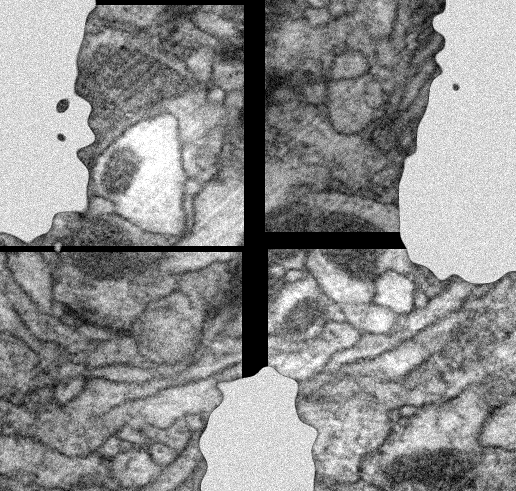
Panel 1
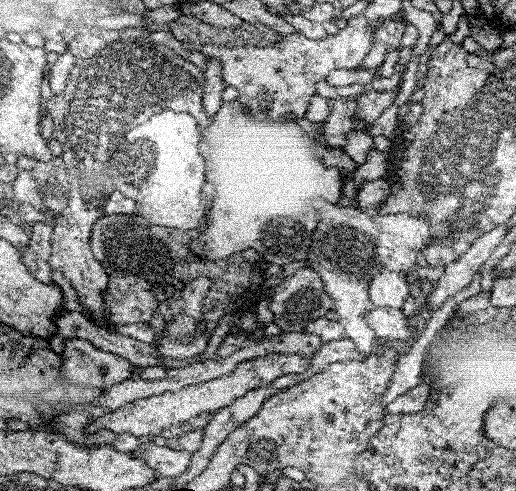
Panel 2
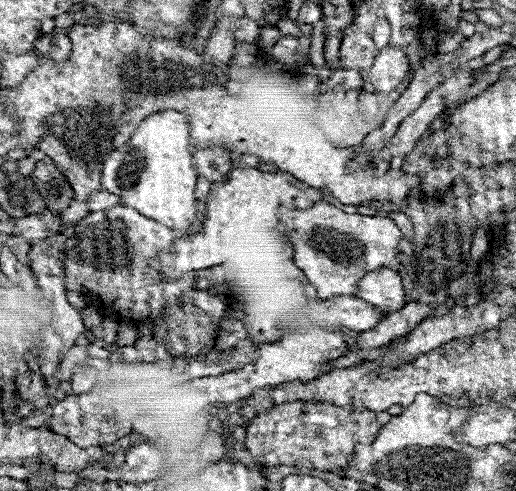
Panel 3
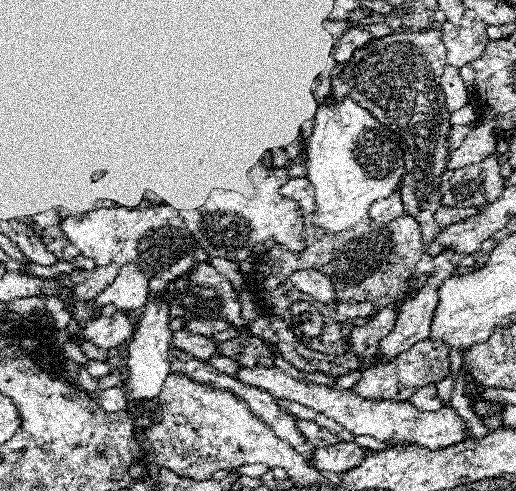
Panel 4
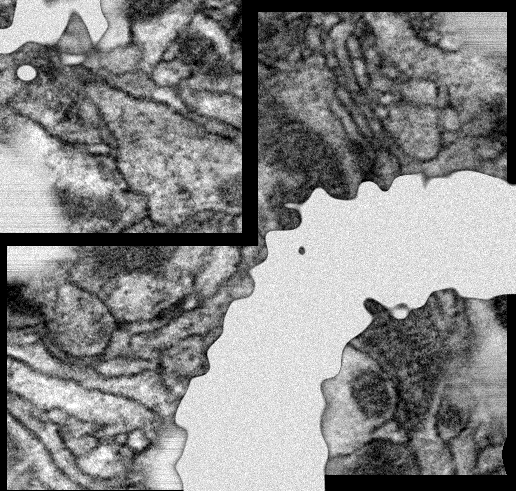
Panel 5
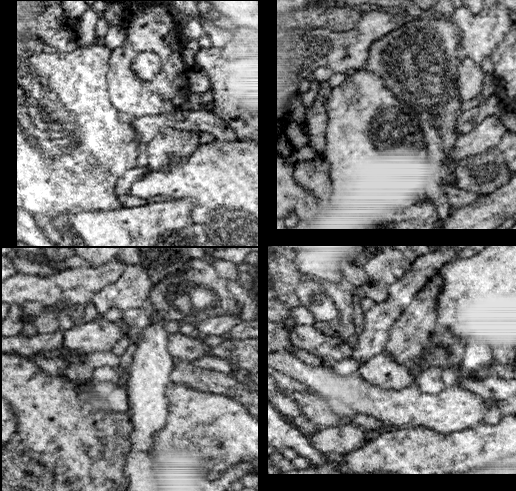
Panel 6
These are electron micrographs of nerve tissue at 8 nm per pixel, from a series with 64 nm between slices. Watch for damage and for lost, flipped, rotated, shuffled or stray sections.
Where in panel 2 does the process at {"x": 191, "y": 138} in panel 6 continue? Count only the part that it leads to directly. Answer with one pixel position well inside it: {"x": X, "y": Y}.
{"x": 359, "y": 143}

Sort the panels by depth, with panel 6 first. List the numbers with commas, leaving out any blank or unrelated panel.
6, 4, 2, 5, 1, 3

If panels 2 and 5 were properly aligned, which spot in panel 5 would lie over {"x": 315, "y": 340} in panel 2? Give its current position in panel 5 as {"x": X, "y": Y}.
{"x": 183, "y": 82}

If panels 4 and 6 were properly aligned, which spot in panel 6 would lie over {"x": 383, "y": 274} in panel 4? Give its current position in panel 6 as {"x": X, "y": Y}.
{"x": 392, "y": 256}

